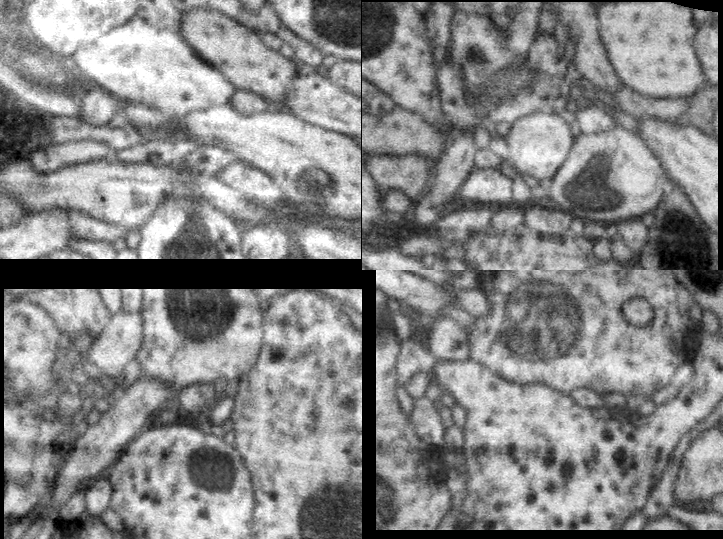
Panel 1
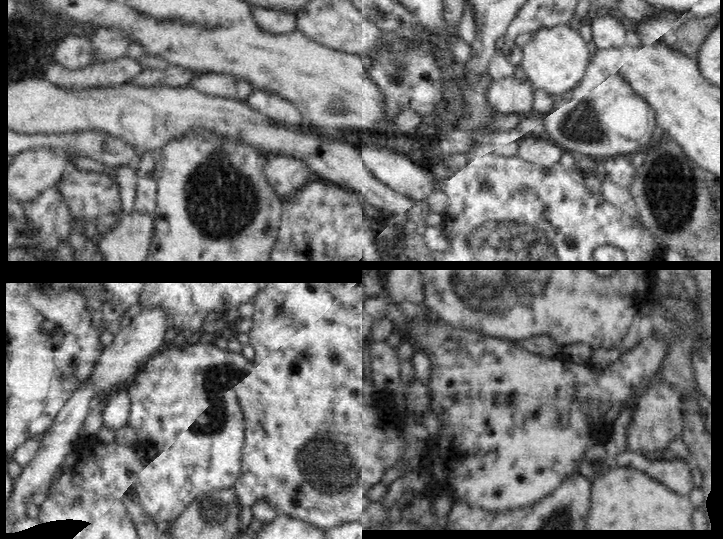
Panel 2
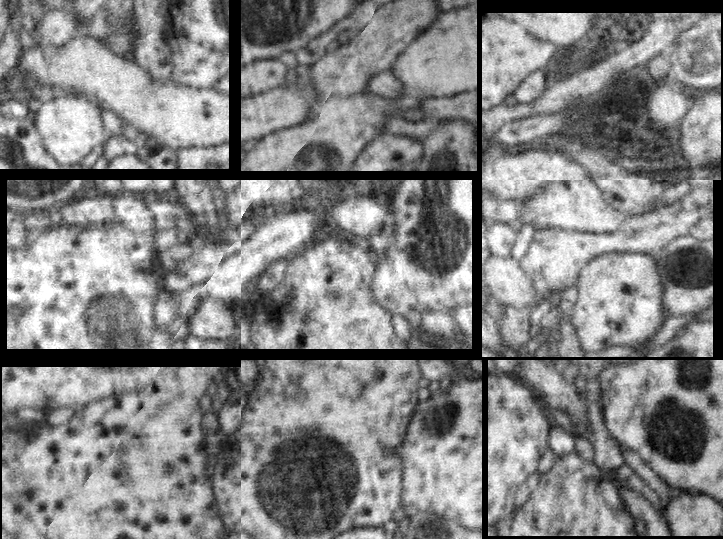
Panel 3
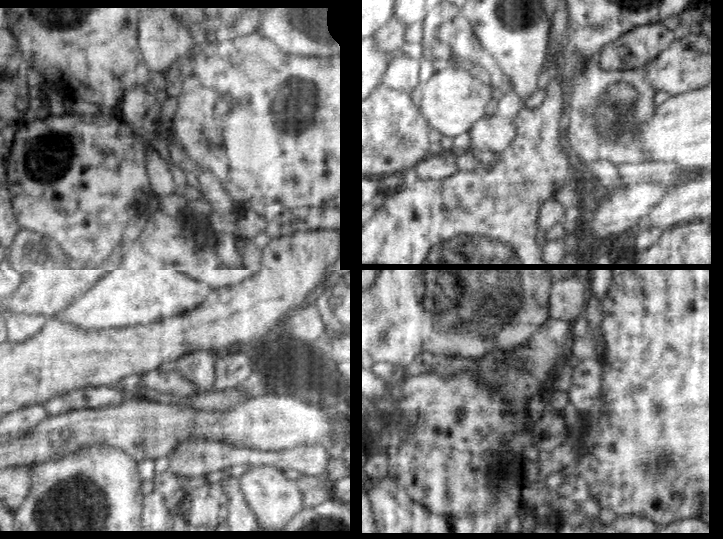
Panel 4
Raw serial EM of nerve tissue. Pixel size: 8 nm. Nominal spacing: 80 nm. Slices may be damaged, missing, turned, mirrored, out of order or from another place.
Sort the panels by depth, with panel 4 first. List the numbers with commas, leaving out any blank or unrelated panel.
4, 2, 1, 3

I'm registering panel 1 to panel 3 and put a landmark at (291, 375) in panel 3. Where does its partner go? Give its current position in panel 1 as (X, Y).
(356, 424)

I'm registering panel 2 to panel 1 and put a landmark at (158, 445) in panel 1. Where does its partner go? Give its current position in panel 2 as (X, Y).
(173, 366)

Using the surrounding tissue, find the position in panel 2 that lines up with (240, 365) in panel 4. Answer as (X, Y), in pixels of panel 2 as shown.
(58, 45)

